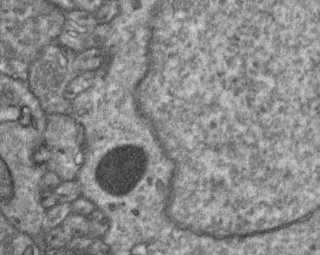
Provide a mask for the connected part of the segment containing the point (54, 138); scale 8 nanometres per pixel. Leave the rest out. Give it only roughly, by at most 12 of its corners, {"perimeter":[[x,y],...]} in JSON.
{"perimeter":[[47,115],[47,171],[75,180],[85,153],[83,126]]}

